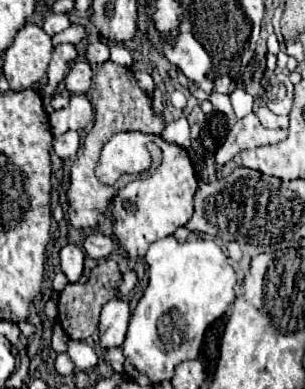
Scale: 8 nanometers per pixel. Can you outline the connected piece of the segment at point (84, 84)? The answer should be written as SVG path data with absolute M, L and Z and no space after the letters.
M77 59L69 71L69 75L65 75L63 79L63 87L69 93L87 93L87 89L91 87L91 67L87 61Z

